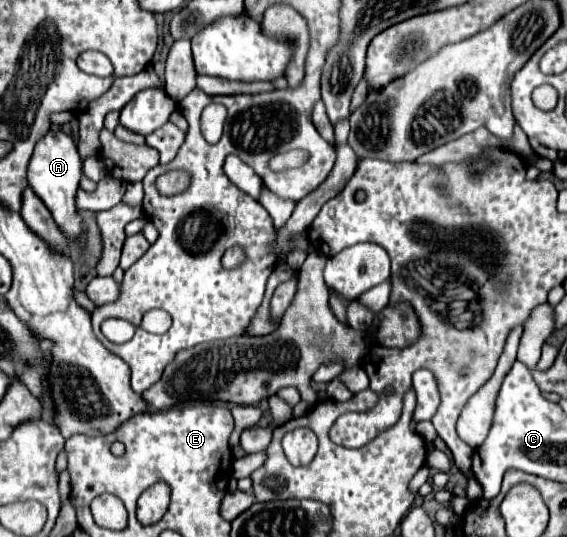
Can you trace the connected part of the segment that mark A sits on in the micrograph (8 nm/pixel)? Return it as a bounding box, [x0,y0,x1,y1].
[27,128,83,240]

